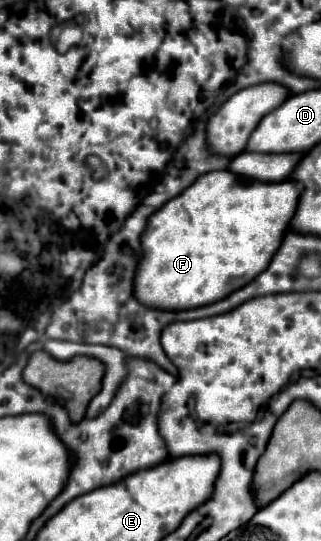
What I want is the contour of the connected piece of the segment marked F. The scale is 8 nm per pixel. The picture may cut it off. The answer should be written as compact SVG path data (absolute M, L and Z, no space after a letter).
M227 169L209 171L209 173L201 175L189 189L185 189L173 201L163 205L157 213L153 213L153 217L149 217L145 237L141 237L141 269L137 269L137 297L141 297L141 301L149 301L149 305L161 305L161 309L191 309L191 307L203 307L203 305L211 305L219 299L225 299L233 291L251 283L257 277L257 273L261 273L261 269L265 269L265 265L269 265L271 257L279 249L283 235L289 229L289 223L297 209L299 193L301 193L301 187L295 181L277 181L277 183L275 181L253 181L253 179L243 179L239 175L235 177Z

